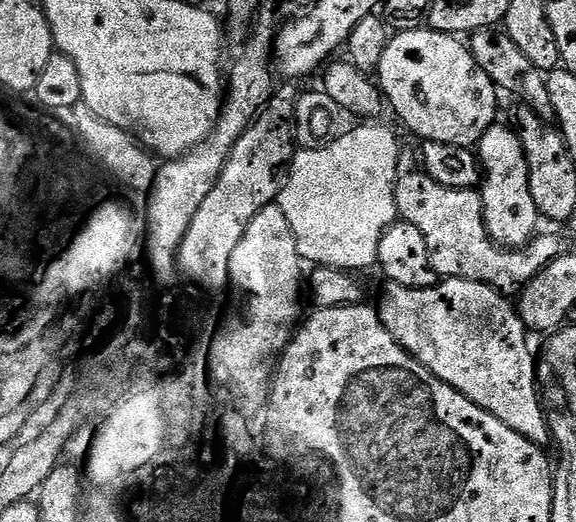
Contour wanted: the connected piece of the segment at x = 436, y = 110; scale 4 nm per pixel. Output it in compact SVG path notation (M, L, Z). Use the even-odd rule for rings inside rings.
M429 28L397 31L384 48L376 81L382 87L389 109L391 106L398 113L399 120L412 133L419 134L419 139L473 147L482 139L486 129L495 125L500 91L470 53L469 45L455 35L442 34Z

